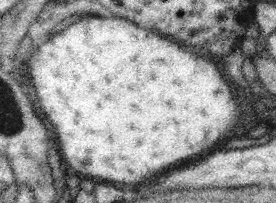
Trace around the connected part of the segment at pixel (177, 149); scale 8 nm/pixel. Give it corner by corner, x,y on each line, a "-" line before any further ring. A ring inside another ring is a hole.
81,16
61,25
61,31
53,31
47,41
39,45
36,52
27,55
26,80
31,97
39,103
41,111
49,119
55,128
59,156
63,159
64,167
69,173
76,175
83,174
86,177
99,177
112,184
118,183
121,186
126,184
143,183
147,179
155,179
171,169
177,169
193,163
193,159
199,159
203,153
209,153
209,149
218,149
222,142
229,140
235,133
235,125
241,121
241,113
237,110
237,101
231,94
231,87
228,79
222,71
219,61
211,59
203,53
191,51
191,49
173,41
171,38
142,29
125,18
103,18
98,16
-
36,56
35,61
29,61
29,57

